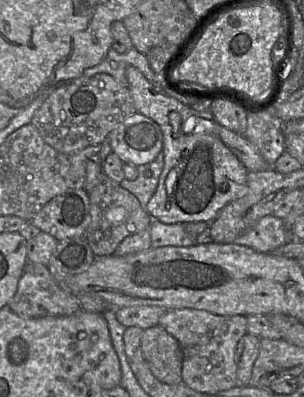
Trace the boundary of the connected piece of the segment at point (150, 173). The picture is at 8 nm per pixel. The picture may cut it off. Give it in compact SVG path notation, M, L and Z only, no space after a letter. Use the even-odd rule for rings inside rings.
M160 152L152 162L138 166L138 177L136 180L124 179L119 184L134 194L142 208L147 211L147 204L157 189L163 168L164 155L163 152Z

